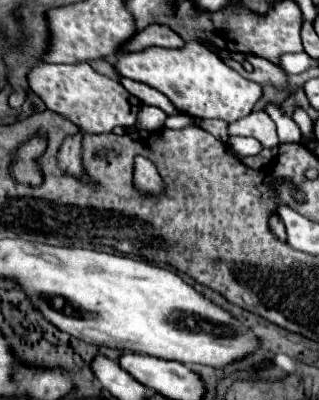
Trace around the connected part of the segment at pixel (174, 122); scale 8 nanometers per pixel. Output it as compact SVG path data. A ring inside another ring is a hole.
M178 114L178 116L170 116L168 120L166 120L166 128L184 128L184 126L188 126L188 124L198 124L200 120L194 120L194 118L190 118L190 116L186 116L186 114Z

